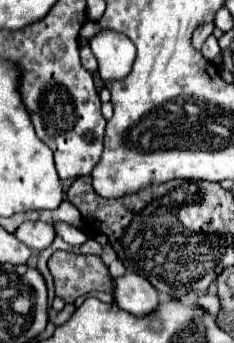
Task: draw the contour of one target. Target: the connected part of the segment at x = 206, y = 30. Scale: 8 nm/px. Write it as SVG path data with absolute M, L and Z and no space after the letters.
M212 22L198 26L198 28L194 30L194 36L192 36L192 46L200 50L200 48L202 48L202 42L212 34L212 30L214 30L214 24L212 24Z

